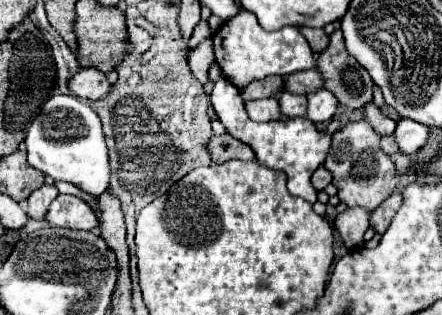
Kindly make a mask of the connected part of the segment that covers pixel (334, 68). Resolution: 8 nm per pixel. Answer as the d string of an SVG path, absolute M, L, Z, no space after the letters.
M340 30L330 34L330 44L324 52L320 52L316 68L324 78L324 88L328 88L340 104L362 108L372 100L374 82L356 58L348 54Z

